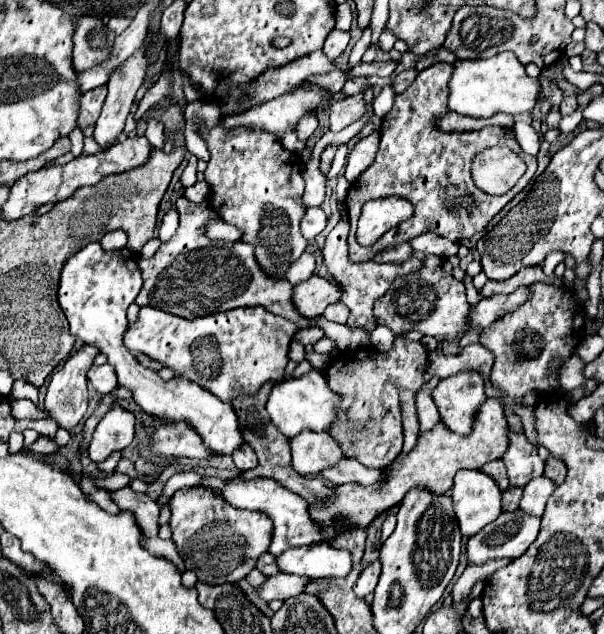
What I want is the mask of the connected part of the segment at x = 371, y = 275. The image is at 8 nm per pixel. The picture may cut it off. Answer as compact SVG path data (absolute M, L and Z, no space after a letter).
M341 220L327 236L325 240L325 246L321 250L323 254L323 262L327 266L327 274L341 286L341 302L345 302L345 306L349 308L349 320L347 320L347 326L349 328L363 328L367 332L373 332L377 328L377 322L375 322L375 316L373 316L373 304L377 298L381 298L391 282L399 276L399 274L409 274L413 270L417 270L421 266L421 260L411 256L411 260L405 260L405 262L399 262L399 264L375 264L375 262L351 262L349 260L349 250L347 250L347 232L349 232L349 224L345 220Z

